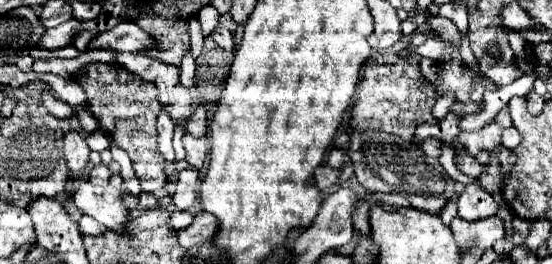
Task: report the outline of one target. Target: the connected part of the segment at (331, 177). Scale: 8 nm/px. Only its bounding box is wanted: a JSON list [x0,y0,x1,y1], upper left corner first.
[315,164,341,190]

